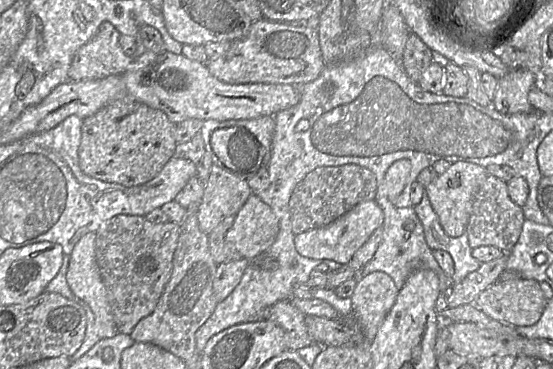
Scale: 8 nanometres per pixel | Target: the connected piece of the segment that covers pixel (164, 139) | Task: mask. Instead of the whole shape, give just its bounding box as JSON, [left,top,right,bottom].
[78,101,175,187]

